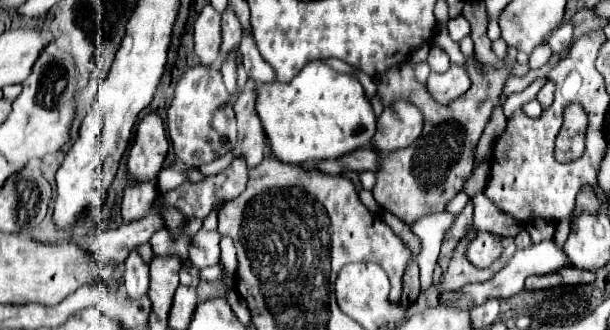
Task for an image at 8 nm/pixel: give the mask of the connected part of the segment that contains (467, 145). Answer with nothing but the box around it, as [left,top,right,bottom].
[372,61,508,225]

